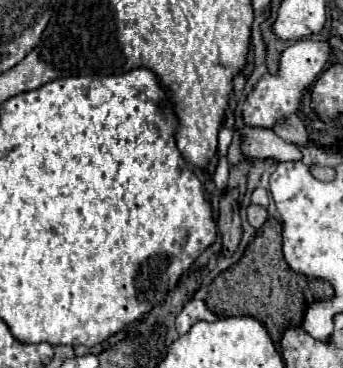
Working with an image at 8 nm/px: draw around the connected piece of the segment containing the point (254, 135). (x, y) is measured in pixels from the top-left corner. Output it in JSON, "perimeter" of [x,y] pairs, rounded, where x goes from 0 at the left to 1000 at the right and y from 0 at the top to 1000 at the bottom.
{"perimeter":[[[697,348],[703,413],[726,429],[796,429],[808,440],[872,435],[872,397],[831,386],[796,353]]]}

